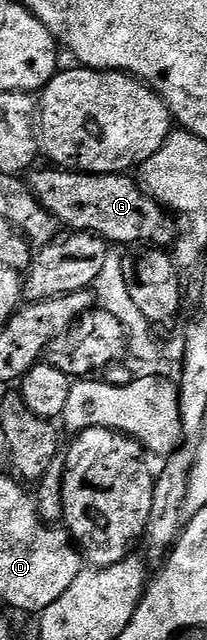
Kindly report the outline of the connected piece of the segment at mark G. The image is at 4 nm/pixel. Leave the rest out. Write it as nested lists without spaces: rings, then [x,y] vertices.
[[[45,166],[42,172],[33,170],[28,173],[27,183],[35,198],[57,219],[58,225],[74,232],[93,232],[102,236],[110,245],[129,244],[128,246],[152,246],[168,249],[179,235],[179,224],[176,219],[156,200],[149,195],[140,183],[129,174],[103,174],[96,176],[90,172],[71,172],[56,166]]]

